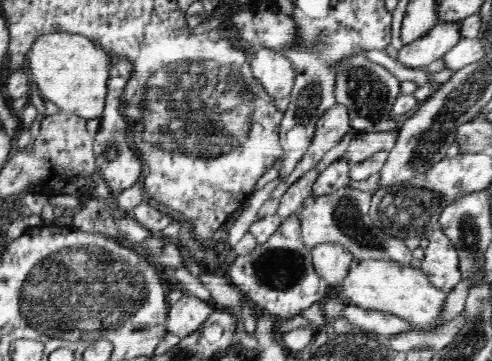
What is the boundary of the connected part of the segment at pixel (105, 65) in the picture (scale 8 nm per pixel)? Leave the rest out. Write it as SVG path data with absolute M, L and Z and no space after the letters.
M49 32L39 36L28 52L26 71L31 85L41 91L40 96L67 112L86 121L101 118L106 102L111 55L92 40L69 32Z

